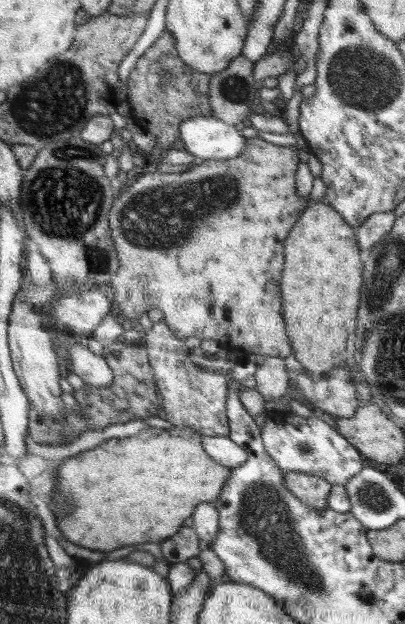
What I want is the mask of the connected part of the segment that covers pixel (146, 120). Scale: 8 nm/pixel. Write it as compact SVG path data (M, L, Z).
M166 28L136 62L129 75L126 101L130 105L131 118L135 123L156 136L154 151L147 156L149 167L179 140L179 128L184 120L212 114L209 105L211 77L196 71L179 58L174 38Z

